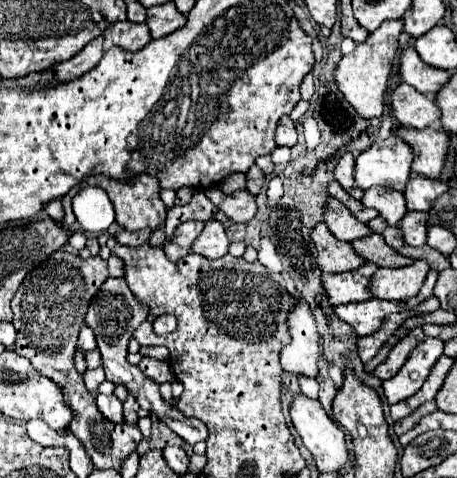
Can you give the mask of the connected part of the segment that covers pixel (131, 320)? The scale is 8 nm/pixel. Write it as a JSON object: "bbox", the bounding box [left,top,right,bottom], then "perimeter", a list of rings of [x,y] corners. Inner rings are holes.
{"bbox":[86,278,208,446],"perimeter":[[[108,278],[104,282],[104,286],[98,290],[98,294],[90,302],[90,308],[88,308],[88,314],[86,314],[86,324],[96,334],[98,350],[102,354],[102,366],[106,370],[106,380],[110,380],[114,384],[124,384],[128,388],[128,392],[134,394],[140,408],[148,410],[150,414],[156,414],[162,422],[168,424],[168,428],[172,432],[176,432],[182,440],[186,440],[190,446],[194,446],[196,442],[200,442],[200,440],[204,440],[208,436],[208,428],[198,418],[184,416],[184,414],[180,414],[178,408],[170,408],[160,396],[160,390],[158,390],[160,386],[156,382],[152,382],[150,378],[146,378],[138,366],[132,366],[132,364],[126,362],[128,340],[132,338],[134,330],[138,328],[138,324],[146,316],[148,316],[148,310],[142,308],[138,304],[138,300],[132,296],[130,288],[126,286],[126,280],[124,278]]]}

